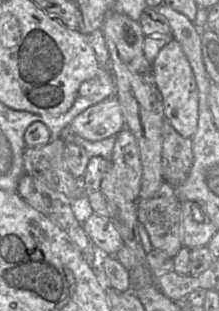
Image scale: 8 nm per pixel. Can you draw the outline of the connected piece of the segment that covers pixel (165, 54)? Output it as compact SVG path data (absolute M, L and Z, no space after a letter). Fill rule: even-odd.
M172 39L151 64L156 86L162 96L165 118L182 136L191 138L198 127L199 94L192 68L181 45Z

